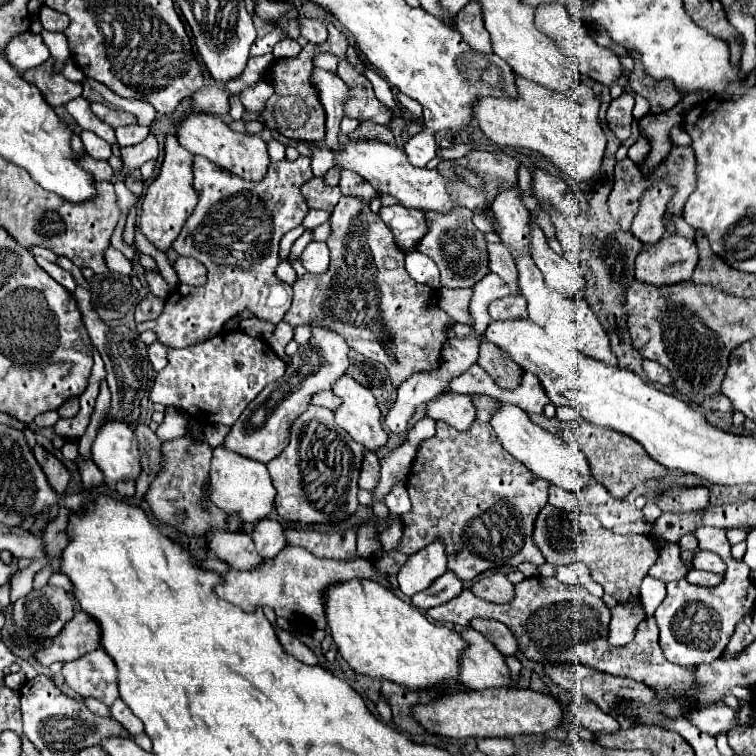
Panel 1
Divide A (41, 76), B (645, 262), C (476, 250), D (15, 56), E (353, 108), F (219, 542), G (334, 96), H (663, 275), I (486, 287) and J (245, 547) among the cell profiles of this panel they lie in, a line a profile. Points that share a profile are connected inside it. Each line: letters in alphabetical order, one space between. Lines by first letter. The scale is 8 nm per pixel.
A
B H
C
D
E
F J
G
I

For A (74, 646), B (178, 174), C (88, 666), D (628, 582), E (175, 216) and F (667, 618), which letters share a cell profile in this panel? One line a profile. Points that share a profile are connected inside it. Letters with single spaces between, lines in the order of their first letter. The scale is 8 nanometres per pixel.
A
B E
C
D
F

